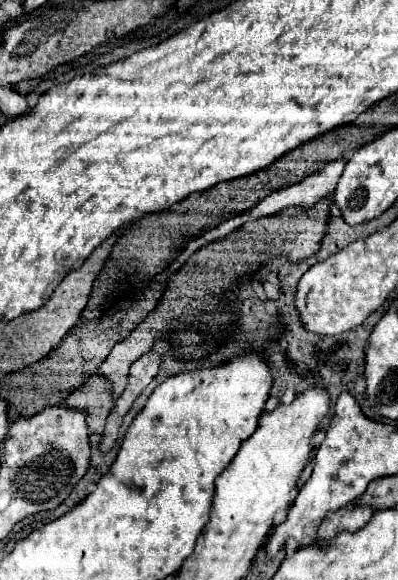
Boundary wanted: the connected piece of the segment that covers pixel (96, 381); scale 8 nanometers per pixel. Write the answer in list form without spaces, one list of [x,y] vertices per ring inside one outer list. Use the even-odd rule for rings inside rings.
[[[92,375],[88,381],[74,389],[64,401],[68,409],[82,409],[86,411],[86,423],[92,433],[104,431],[104,421],[114,407],[114,399],[110,397],[110,383],[102,375]]]

